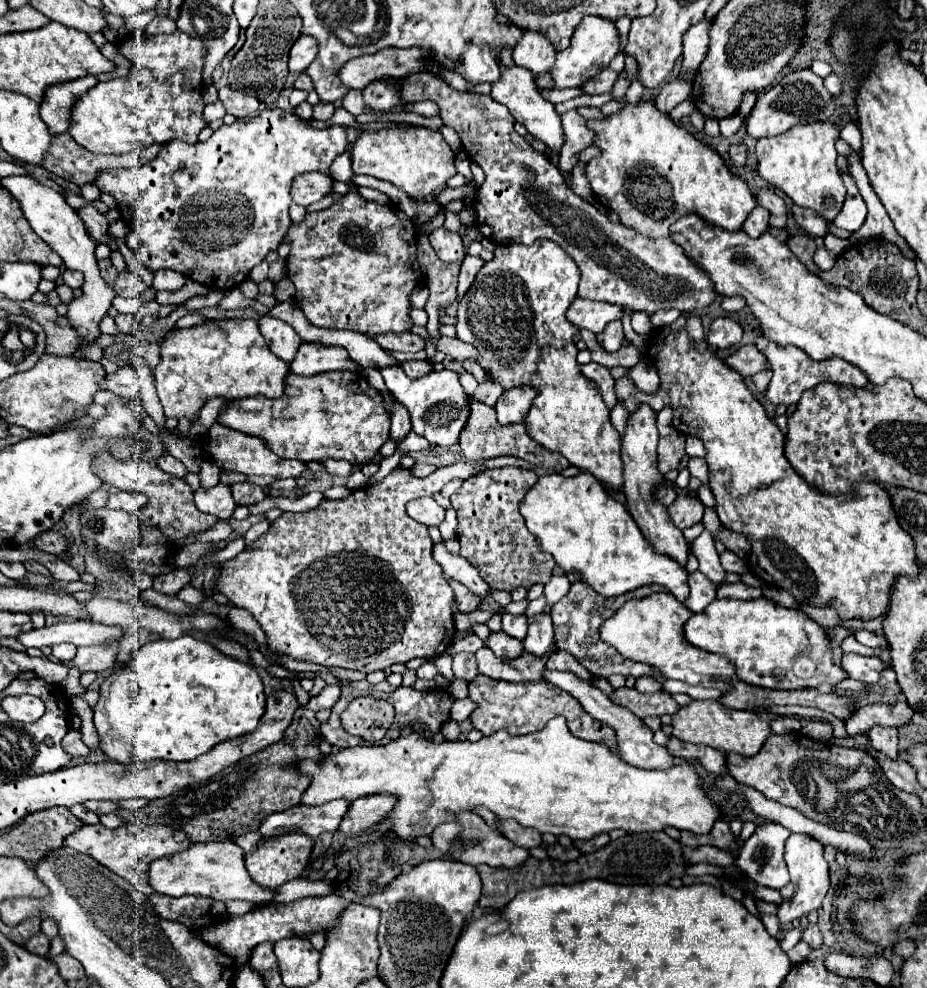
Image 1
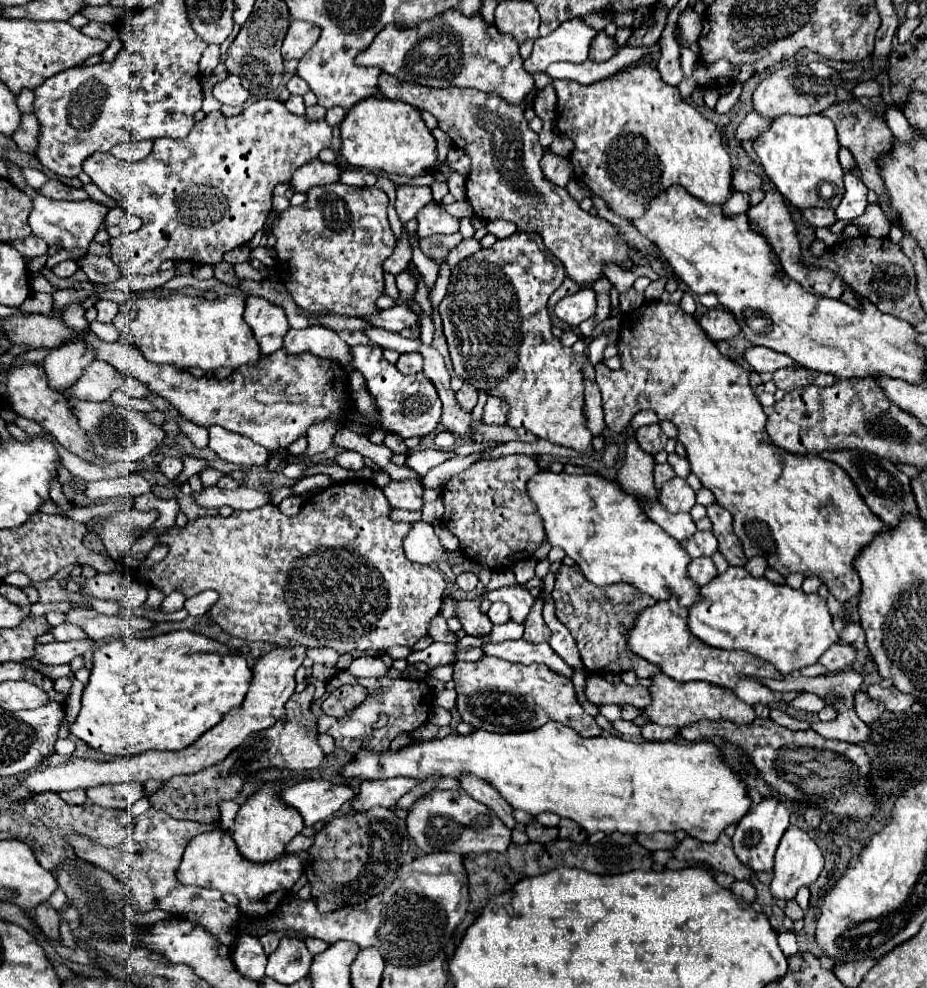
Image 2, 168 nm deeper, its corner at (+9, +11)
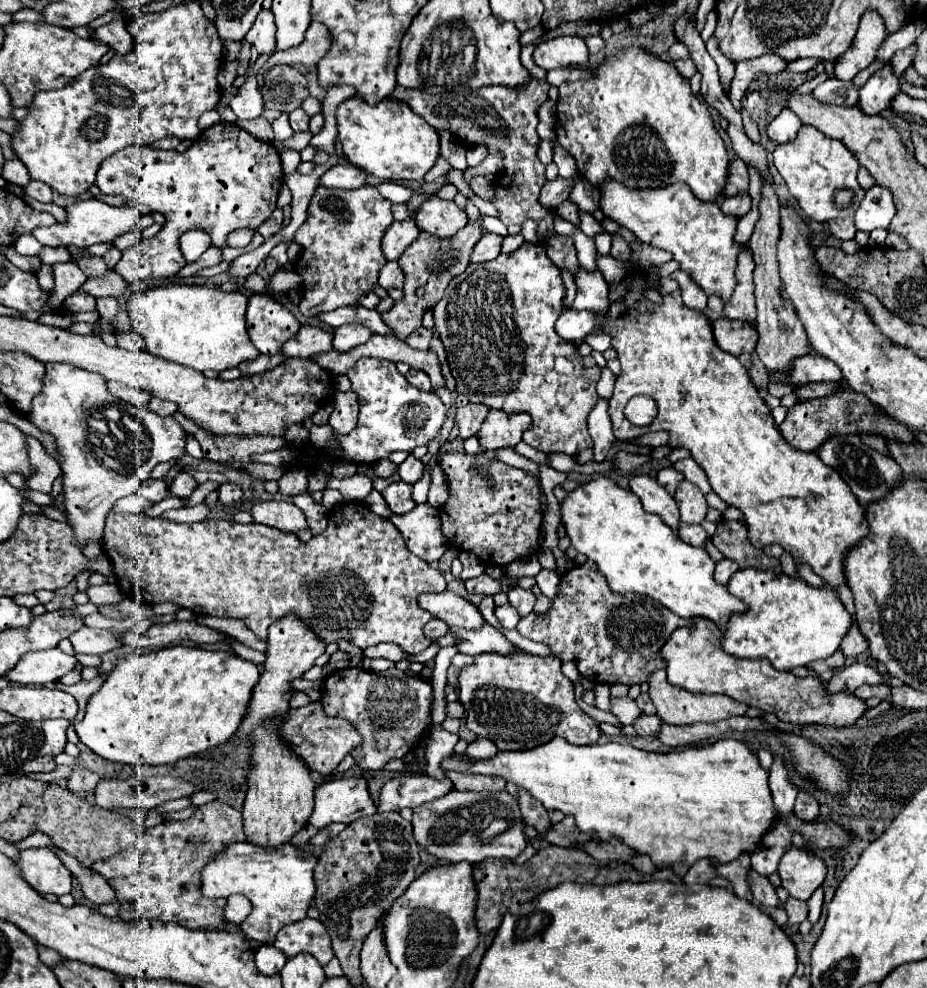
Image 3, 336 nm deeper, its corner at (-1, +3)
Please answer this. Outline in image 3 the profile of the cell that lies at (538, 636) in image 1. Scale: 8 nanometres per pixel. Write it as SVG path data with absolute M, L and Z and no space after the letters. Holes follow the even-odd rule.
M513 587L509 593L509 603L517 609L517 613L521 617L527 617L531 611L533 611L533 605L535 605L535 595L527 589L521 589L521 587Z

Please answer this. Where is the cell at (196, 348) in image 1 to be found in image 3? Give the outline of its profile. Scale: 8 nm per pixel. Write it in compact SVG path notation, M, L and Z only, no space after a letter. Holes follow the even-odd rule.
M167 285L147 293L135 293L129 301L129 317L133 329L145 339L151 355L195 371L211 369L221 373L259 357L259 351L247 335L247 305L247 295L239 291L223 293L217 287Z

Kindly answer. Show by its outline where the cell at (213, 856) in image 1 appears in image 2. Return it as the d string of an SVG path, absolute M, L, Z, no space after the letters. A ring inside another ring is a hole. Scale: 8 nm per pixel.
M225 831L201 833L193 841L189 841L183 853L183 861L177 869L177 879L185 885L217 889L221 893L231 893L239 897L239 911L247 919L267 917L275 913L275 909L281 907L281 903L291 893L293 885L301 875L303 875L303 863L297 855L283 853L283 857L277 857L273 861L255 863L239 853L233 837L227 835Z

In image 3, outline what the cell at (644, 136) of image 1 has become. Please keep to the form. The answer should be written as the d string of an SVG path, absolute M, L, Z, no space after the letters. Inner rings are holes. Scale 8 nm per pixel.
M639 47L609 57L595 71L595 79L591 81L559 85L555 133L559 145L575 157L577 169L593 187L601 187L607 179L615 179L629 189L659 189L673 183L687 183L693 195L705 203L721 199L727 181L729 153L707 107L691 93L689 81L683 79L671 63Z

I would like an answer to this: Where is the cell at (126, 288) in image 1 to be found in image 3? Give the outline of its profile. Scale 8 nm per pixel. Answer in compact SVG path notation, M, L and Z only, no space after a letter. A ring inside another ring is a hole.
M83 257L77 261L77 265L87 277L105 277L109 273L109 267L103 257Z

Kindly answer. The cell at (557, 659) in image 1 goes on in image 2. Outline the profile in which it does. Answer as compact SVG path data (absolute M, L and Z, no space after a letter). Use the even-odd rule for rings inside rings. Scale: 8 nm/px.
M537 597L535 599L535 605L531 607L527 619L525 619L525 635L523 639L529 641L529 643L541 643L541 641L549 641L551 637L551 631L547 629L543 617L541 617L541 611L543 611L543 601Z

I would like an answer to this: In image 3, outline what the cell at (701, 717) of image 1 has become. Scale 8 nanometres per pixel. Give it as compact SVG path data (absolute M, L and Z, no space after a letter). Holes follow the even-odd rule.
M655 671L649 677L649 695L657 707L657 717L667 725L693 725L693 723L715 723L721 719L729 719L735 715L745 715L749 705L743 705L725 695L703 695L703 693L689 693L681 687L673 687L667 683L665 671Z

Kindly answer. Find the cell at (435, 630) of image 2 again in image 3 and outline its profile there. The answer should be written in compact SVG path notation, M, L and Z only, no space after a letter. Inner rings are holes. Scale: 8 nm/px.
M433 619L433 621L429 621L427 625L425 625L425 635L431 639L431 641L437 641L439 637L443 637L447 631L449 631L449 627L447 627L447 623L445 621L439 621L439 619Z

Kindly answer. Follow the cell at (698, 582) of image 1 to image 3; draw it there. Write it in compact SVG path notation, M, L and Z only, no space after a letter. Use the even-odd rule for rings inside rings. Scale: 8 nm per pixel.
M723 559L723 561L719 561L717 567L715 567L715 573L713 573L715 583L719 583L719 585L727 585L729 577L731 577L737 569L739 569L737 563L731 561L731 559Z

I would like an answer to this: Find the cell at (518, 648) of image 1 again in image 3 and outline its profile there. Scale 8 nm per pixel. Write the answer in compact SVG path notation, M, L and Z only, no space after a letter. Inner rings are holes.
M443 591L443 593L425 593L419 597L419 605L431 611L437 619L443 619L451 627L459 629L479 629L485 625L485 619L477 605L465 601L463 597Z

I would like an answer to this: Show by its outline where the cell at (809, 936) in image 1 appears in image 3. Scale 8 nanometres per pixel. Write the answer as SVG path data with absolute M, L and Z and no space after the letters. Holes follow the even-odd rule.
M789 897L789 901L785 903L785 909L787 909L787 915L789 915L789 923L803 923L807 919L807 903L799 901L799 899L793 899Z

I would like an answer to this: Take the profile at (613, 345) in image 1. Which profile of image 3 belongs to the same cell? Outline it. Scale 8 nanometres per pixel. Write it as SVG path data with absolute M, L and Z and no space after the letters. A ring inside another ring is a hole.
M579 271L575 277L577 283L577 297L573 301L573 309L577 311L593 311L593 313L605 313L609 309L609 285L605 283L603 275L599 271L587 273Z

